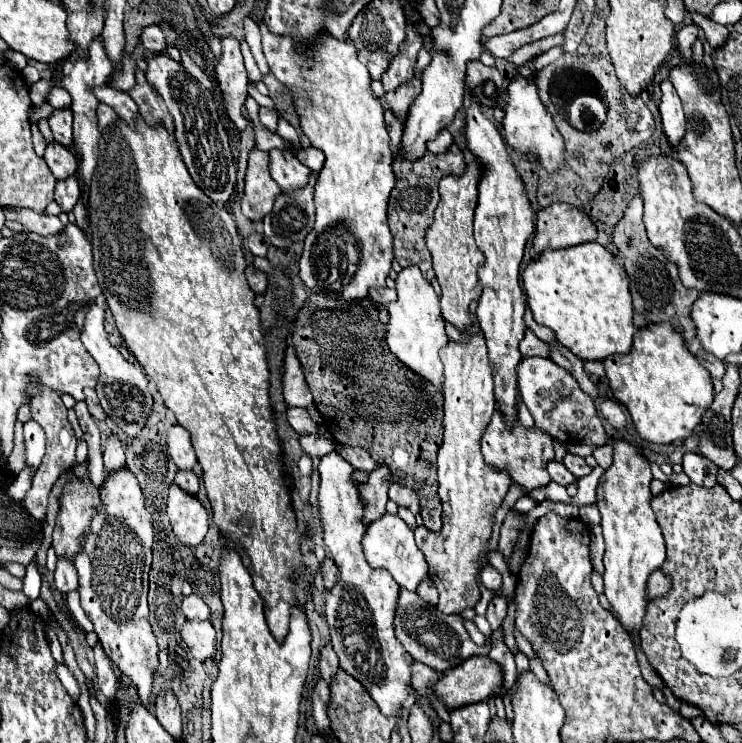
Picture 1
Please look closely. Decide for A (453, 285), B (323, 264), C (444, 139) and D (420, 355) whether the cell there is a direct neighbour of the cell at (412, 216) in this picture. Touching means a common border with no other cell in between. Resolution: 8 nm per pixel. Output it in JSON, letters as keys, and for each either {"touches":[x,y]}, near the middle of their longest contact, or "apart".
{"A":{"touches":[434,216]},"B":{"touches":[387,203]},"C":{"touches":[439,152]},"D":{"touches":[419,270]}}

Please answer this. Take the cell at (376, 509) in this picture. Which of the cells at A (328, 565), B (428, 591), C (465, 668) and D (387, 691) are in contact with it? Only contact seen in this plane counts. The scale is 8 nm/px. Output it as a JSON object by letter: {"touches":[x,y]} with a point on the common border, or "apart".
{"A":"apart","B":"apart","C":"apart","D":{"touches":[364,505]}}

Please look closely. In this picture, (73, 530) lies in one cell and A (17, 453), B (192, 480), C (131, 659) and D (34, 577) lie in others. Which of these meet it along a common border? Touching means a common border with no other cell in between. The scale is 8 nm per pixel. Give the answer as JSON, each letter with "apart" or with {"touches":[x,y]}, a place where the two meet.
{"A":"apart","B":"apart","C":{"touches":[90,525]},"D":"apart"}

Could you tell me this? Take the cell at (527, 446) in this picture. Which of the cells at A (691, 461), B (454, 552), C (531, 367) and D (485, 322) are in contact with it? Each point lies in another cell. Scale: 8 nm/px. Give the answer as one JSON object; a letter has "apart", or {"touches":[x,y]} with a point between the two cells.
{"A":"apart","B":{"touches":[483,455]},"C":{"touches":[545,431]},"D":{"touches":[505,418]}}

